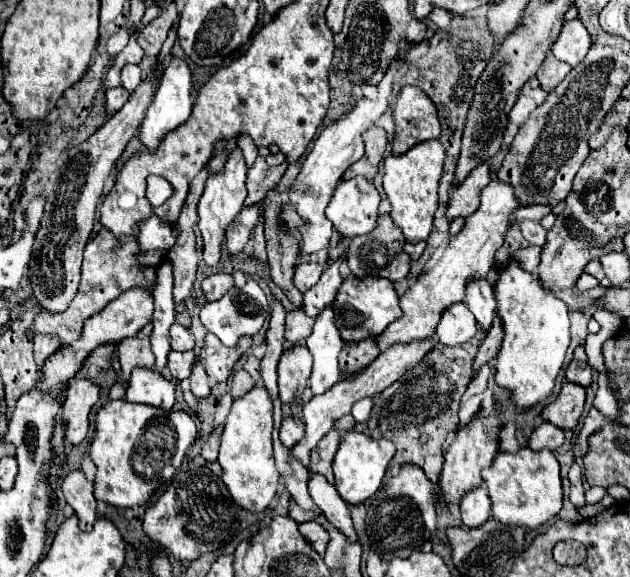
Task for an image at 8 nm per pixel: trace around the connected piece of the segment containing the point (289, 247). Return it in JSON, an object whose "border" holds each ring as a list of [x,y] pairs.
{"border":[[[269,191],[265,197],[265,237],[267,237],[267,253],[269,253],[269,271],[271,279],[277,287],[283,289],[287,299],[301,309],[303,295],[293,285],[293,271],[299,257],[299,241],[293,235],[287,235],[277,227],[277,207],[281,207],[283,197],[275,191]]]}

